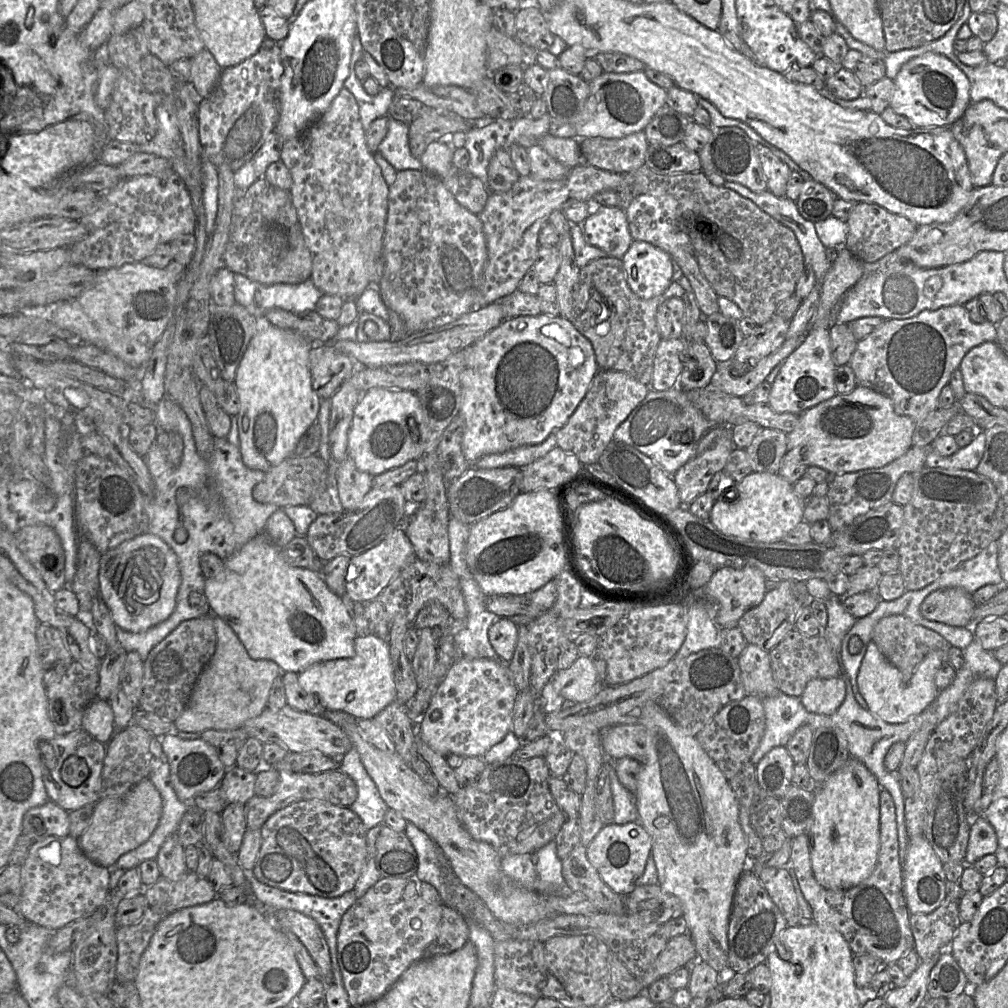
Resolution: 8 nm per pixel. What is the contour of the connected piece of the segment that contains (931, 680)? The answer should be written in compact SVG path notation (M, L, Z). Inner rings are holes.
M870 641L857 678L858 689L868 705L868 711L890 724L904 723L910 717L921 714L939 694L935 675L944 662L947 662L947 653L934 650L917 666L909 682L904 682L901 672L884 657L875 642Z

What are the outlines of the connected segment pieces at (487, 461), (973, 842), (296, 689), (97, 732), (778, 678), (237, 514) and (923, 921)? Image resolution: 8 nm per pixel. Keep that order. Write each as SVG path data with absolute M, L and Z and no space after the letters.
M555 433L550 434L543 442L535 445L524 445L504 452L487 454L479 458L472 466L482 469L500 467L522 468L545 456L557 446Z
M978 816L970 828L965 863L973 865L981 857L995 854L997 848L998 841L994 828L984 816Z
M283 672L281 674L286 704L291 708L312 715L323 717L326 708L322 706L317 696L307 693L298 683L298 674L295 672Z
M95 698L86 708L82 729L103 744L108 744L116 732L114 715L108 700Z
M795 628L769 651L769 658L773 678L779 690L789 696L800 697L807 683L812 679L841 676L839 659L822 634L809 637Z
M164 396L152 407L155 424L166 432L176 431L183 440L183 455L180 464L173 467L166 458L166 449L152 444L148 467L159 477L160 491L169 490L173 480L178 490L191 488L194 495L186 502L192 512L192 522L186 522L188 537L182 545L173 545L178 558L181 583L176 596L176 605L172 614L163 622L139 633L125 631L116 626L116 638L125 651L136 651L144 661L151 649L170 634L181 622L207 615L193 609L188 601L192 591L204 592L205 579L200 569L200 557L213 553L223 561L241 548L249 540L264 532L269 517L279 507L272 503L261 503L253 498L254 487L263 480L265 473L248 468L242 459L239 446L232 444L226 437L214 438L213 451L208 458L203 458L197 451L193 437L192 425L182 407L169 396Z
M946 896L941 905L930 914L911 914L910 928L915 940L914 949L920 961L926 961L940 955L943 951L949 951L951 942L962 923L959 916L960 899Z

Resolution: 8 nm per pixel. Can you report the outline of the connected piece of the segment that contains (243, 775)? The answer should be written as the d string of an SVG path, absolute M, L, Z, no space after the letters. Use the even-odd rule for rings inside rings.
M238 766L228 769L219 784L226 803L245 805L255 796L256 773L248 772Z

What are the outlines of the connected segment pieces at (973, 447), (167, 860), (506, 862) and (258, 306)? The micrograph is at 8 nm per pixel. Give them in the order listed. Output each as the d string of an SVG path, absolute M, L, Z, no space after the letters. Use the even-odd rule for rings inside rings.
M976 430L975 437L971 443L963 448L959 448L949 457L942 457L931 448L926 457L925 466L928 468L974 471L983 456L984 446L985 433L983 430Z
M177 832L161 846L156 861L161 877L170 881L178 881L189 872L185 862L185 847L180 843Z
M555 841L533 852L506 855L501 859L501 868L523 887L543 895L571 891L562 875Z
M234 273L236 303L244 306L257 319L264 319L265 312L272 308L281 308L293 314L314 311L323 294L311 278L300 284L264 285Z

